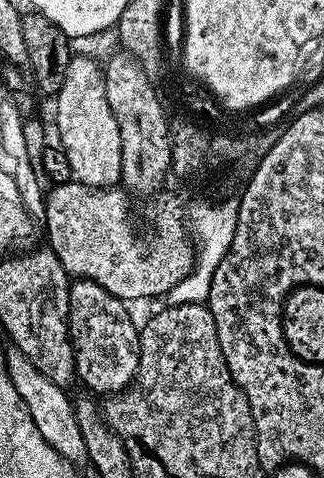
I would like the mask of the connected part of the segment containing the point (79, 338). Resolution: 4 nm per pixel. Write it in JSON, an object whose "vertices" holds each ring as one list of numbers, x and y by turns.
{"vertices":[[75,279,69,285,68,291,68,333,75,352,75,368,79,381,83,381,91,393,98,396,107,396,122,391,132,382,140,359,140,332,137,323,134,324,123,299,106,291,101,285,93,281]]}

